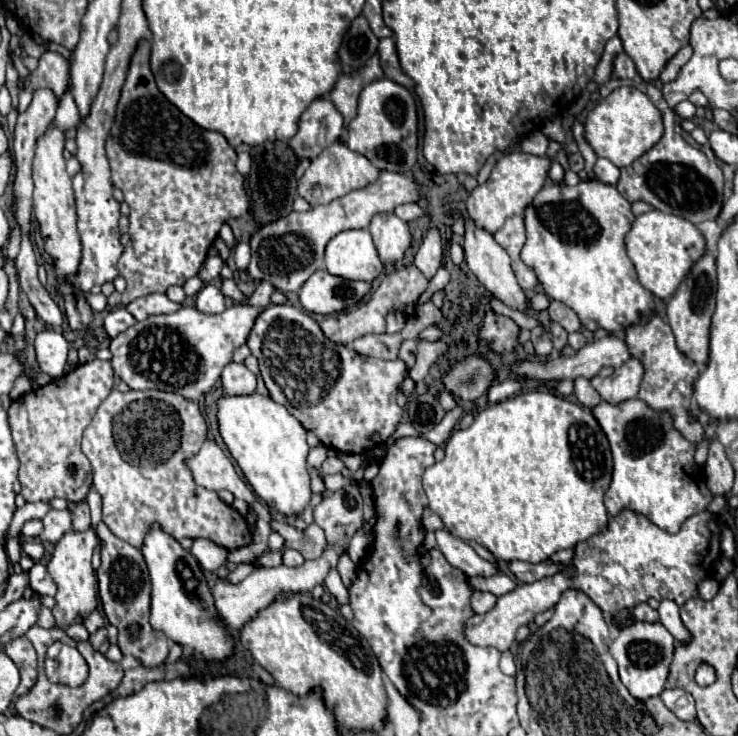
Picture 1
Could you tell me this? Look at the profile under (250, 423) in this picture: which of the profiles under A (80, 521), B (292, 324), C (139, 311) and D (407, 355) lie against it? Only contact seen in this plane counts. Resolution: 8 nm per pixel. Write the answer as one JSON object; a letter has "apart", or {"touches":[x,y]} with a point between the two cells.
{"A":"apart","B":{"touches":[287,410]},"C":"apart","D":"apart"}

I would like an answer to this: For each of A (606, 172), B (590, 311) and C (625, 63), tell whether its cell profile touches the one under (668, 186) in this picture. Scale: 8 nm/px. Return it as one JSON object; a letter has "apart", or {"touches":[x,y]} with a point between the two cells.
{"A":{"touches":[619,176]},"B":{"touches":[621,195]},"C":"apart"}

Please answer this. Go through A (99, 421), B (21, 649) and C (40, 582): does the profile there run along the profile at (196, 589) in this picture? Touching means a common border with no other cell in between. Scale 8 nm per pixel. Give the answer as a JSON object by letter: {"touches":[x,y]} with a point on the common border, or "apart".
{"A":{"touches":[161,528]},"B":"apart","C":"apart"}

